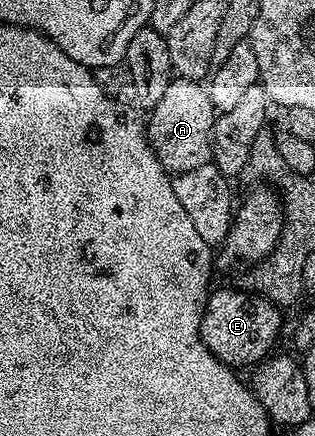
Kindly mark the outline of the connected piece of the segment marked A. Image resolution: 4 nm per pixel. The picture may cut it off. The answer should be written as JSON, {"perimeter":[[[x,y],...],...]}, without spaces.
{"perimeter":[[[173,77],[170,85],[166,85],[166,93],[162,93],[162,101],[151,108],[152,115],[146,119],[146,134],[148,144],[154,149],[158,161],[163,165],[165,171],[172,175],[190,173],[190,169],[198,169],[202,165],[212,162],[212,126],[218,112],[208,96],[208,88],[203,82],[195,79],[181,79]]]}

